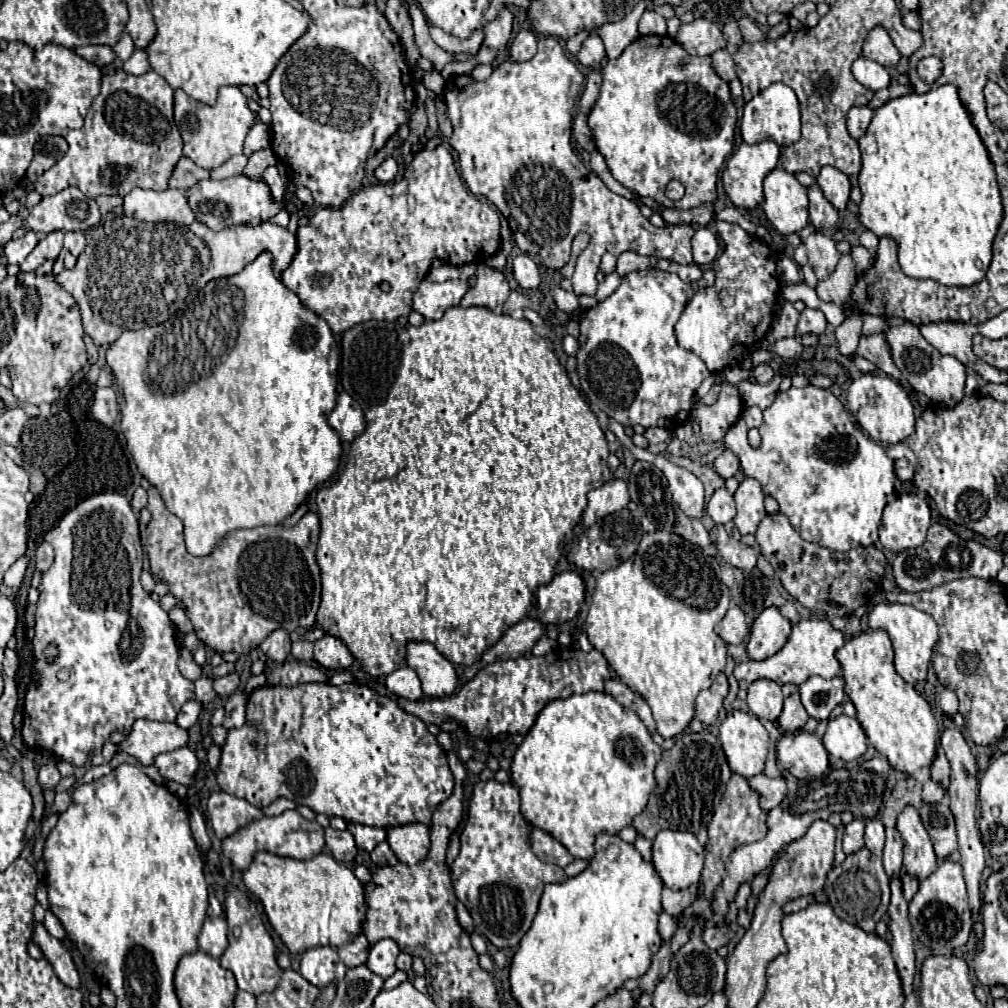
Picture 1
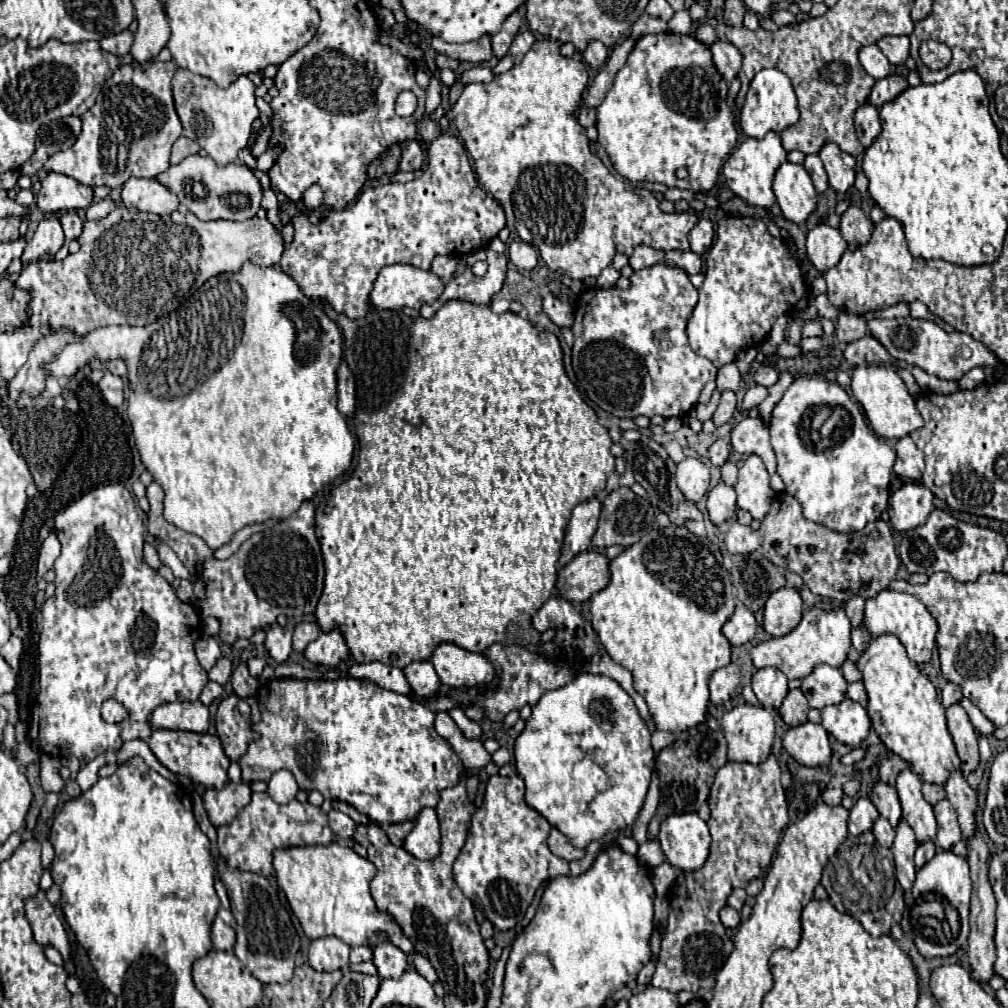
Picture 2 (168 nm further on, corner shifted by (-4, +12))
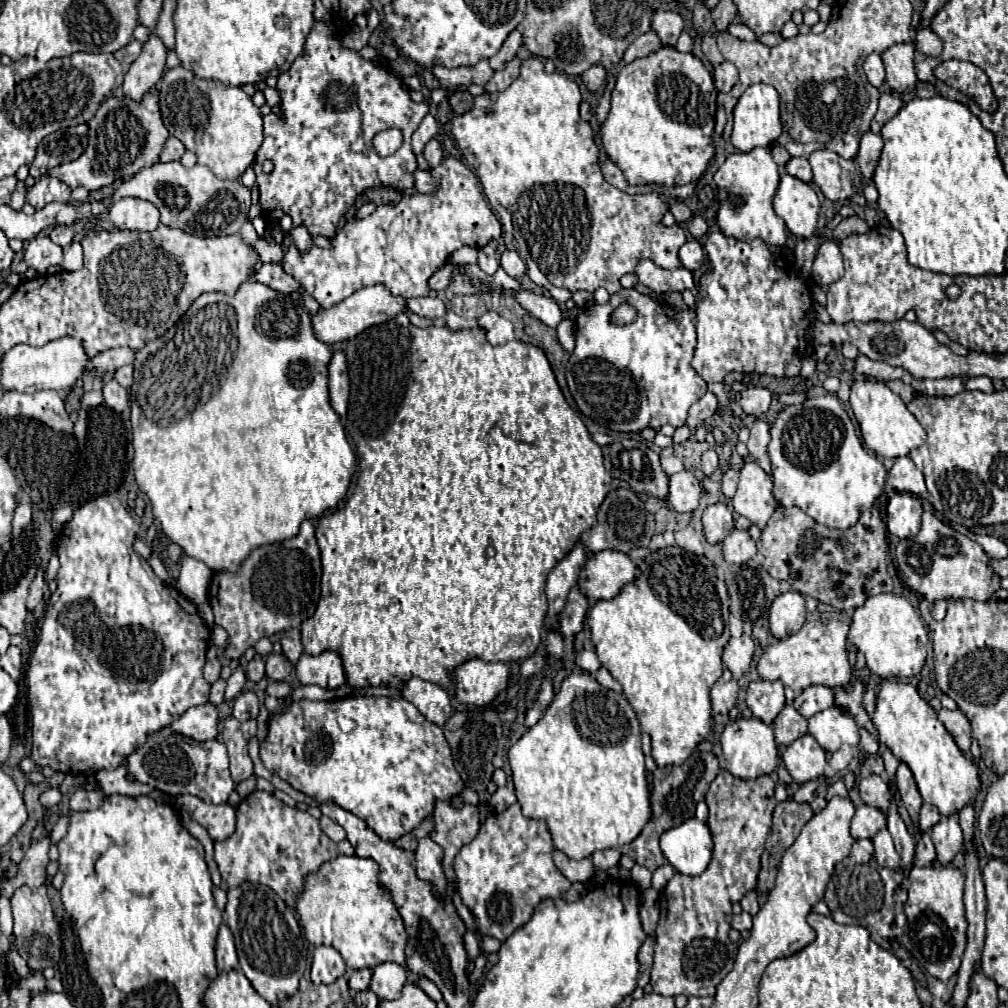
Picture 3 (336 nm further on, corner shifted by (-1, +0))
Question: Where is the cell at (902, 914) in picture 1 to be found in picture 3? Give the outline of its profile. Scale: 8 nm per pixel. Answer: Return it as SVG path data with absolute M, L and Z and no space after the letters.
M894 802L890 804L890 812L888 812L888 830L890 830L892 838L894 838L896 852L900 854L900 868L904 872L908 872L912 868L912 858L914 858L916 842L914 842L914 836L908 832L904 820L900 818Z

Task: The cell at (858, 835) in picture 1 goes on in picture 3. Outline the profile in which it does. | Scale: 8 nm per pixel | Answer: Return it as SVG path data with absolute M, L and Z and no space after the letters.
M862 804L862 806L856 808L850 834L852 834L854 840L860 840L860 838L872 840L882 826L886 826L886 816L880 810Z

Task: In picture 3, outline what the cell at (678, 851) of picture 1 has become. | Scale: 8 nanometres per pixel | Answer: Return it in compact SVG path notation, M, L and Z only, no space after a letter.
M690 818L660 836L660 848L680 874L698 876L706 870L712 856L712 838L706 824Z

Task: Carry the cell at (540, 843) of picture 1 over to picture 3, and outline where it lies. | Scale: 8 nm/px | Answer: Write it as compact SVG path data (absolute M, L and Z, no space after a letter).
M554 850L554 852L552 852L552 860L554 860L556 868L558 868L570 882L586 882L586 880L594 874L594 864L592 864L590 858L572 860L572 858L568 858L564 852Z

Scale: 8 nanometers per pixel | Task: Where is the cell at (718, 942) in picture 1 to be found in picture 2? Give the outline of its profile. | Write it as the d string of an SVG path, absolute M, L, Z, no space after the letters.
M725 906L725 908L721 910L721 922L723 922L727 928L739 926L739 920L741 920L739 910L735 910L735 908L731 908L731 906Z

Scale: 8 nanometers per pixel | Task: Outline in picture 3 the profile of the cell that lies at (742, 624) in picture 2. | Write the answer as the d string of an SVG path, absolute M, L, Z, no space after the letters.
M742 634L740 638L728 640L728 644L724 646L722 662L732 672L732 676L738 680L748 670L748 666L752 662L752 654L754 654L754 640L752 640L752 636Z

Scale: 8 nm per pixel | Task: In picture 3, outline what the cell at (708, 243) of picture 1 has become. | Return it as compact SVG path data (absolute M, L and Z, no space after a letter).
M692 238L692 240L688 240L682 248L680 248L680 262L682 262L682 266L684 268L688 268L688 270L698 270L702 264L704 264L704 248L702 248L702 244L696 240L696 238Z

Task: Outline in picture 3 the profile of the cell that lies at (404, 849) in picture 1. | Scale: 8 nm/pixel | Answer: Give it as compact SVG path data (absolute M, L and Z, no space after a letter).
M424 836L418 842L414 858L416 858L418 878L430 880L434 884L436 896L440 898L444 888L446 888L446 878L442 872L442 848L430 836Z

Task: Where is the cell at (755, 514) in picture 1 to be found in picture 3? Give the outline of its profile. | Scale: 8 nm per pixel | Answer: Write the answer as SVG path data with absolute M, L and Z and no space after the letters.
M746 460L742 466L732 504L734 512L748 518L758 528L764 528L770 514L776 510L778 502L772 496L772 478L756 462Z

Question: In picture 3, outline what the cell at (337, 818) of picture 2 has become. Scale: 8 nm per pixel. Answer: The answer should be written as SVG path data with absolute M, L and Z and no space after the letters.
M322 816L322 818L320 818L320 826L322 826L324 834L326 834L330 840L334 840L334 842L342 842L342 840L346 840L346 832L344 832L344 828L342 828L338 822L330 820L328 816Z

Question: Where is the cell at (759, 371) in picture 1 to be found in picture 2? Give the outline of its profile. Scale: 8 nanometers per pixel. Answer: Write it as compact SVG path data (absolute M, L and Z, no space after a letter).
M759 366L753 380L755 380L755 384L761 384L761 386L769 388L779 380L779 372L775 368L771 368L771 366Z

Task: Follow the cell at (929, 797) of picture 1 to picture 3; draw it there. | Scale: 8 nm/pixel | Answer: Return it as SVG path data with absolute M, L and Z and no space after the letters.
M922 804L922 808L920 808L920 830L924 830L924 832L928 832L934 824L938 824L940 822L940 812L936 810L936 806L932 806L932 804Z

